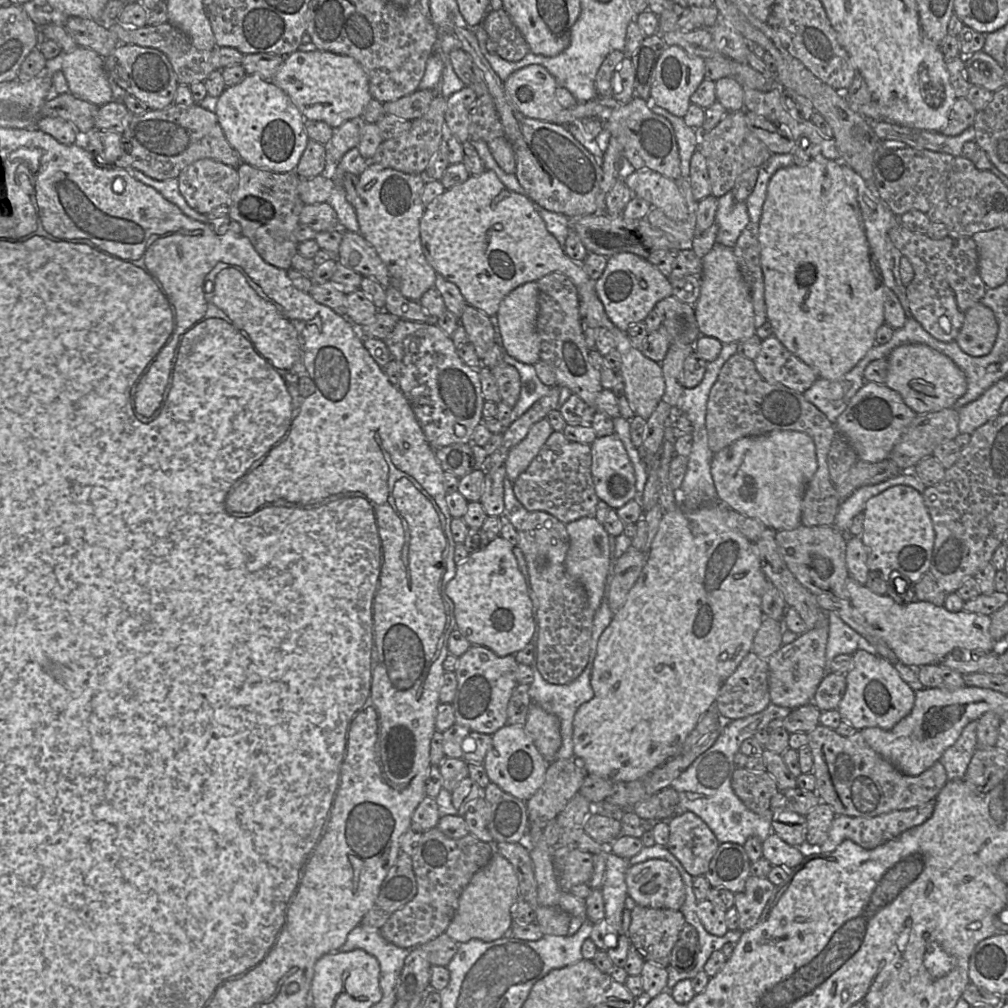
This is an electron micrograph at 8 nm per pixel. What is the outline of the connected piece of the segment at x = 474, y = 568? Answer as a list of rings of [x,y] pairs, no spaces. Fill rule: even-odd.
[[[498,536],[478,552],[456,565],[455,576],[446,585],[454,606],[456,628],[471,643],[485,646],[496,655],[515,655],[530,643],[535,621],[525,579],[513,553],[513,545]]]

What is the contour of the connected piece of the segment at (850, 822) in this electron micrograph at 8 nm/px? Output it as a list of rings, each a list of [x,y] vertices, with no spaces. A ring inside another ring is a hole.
[[[932,799],[918,807],[906,810],[895,810],[873,818],[836,815],[830,826],[826,841],[820,846],[821,852],[833,852],[844,840],[851,840],[867,850],[874,849],[895,839],[904,831],[919,826],[927,821],[933,814],[935,803],[935,799]]]

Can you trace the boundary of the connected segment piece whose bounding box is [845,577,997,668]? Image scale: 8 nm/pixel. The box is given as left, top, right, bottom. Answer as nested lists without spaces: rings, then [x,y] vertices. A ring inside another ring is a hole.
[[[851,577],[847,578],[845,588],[851,604],[877,631],[877,636],[893,650],[898,661],[911,668],[939,664],[947,654],[956,648],[990,652],[997,643],[990,634],[990,615],[964,610],[950,612],[944,606],[936,606],[919,600],[899,604],[887,594],[876,594],[865,584],[860,584]]]

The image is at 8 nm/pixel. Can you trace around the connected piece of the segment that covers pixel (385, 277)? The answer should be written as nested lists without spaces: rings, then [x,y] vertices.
[[[343,231],[337,259],[363,277],[376,280],[385,289],[392,284],[386,265],[359,232]]]

